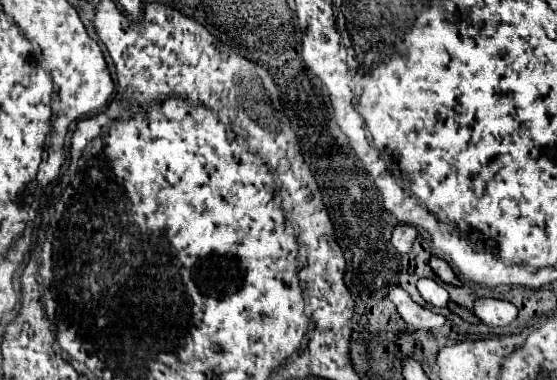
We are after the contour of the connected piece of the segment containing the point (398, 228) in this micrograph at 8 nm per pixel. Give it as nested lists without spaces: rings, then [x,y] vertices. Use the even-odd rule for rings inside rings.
[[[396,224],[392,232],[392,244],[400,254],[410,252],[412,242],[416,240],[416,228],[412,224]]]

